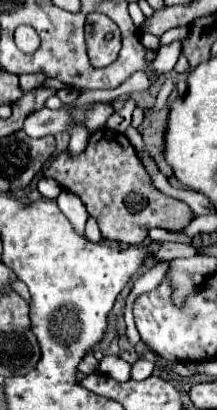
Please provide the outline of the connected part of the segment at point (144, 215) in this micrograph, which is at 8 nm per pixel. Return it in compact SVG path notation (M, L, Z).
M109 128L93 132L89 146L79 156L71 158L67 152L59 154L45 170L45 176L57 180L65 190L77 194L83 200L89 216L97 218L103 238L109 240L141 244L151 228L157 226L169 232L179 232L193 218L193 212L185 202L169 198L151 186L151 178L127 136Z

